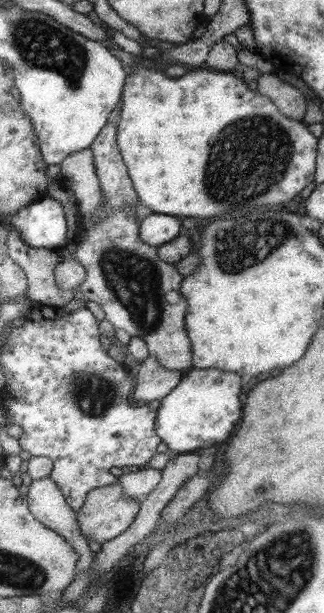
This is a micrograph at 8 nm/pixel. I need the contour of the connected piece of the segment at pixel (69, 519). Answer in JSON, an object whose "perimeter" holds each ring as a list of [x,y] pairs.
{"perimeter":[[[50,477],[32,481],[27,497],[28,502],[31,503],[32,514],[44,526],[63,535],[79,552],[76,573],[88,572],[92,568],[92,560],[96,558],[96,555],[81,533],[77,512],[68,506],[66,498],[62,494],[62,490],[56,486],[56,482]]]}

